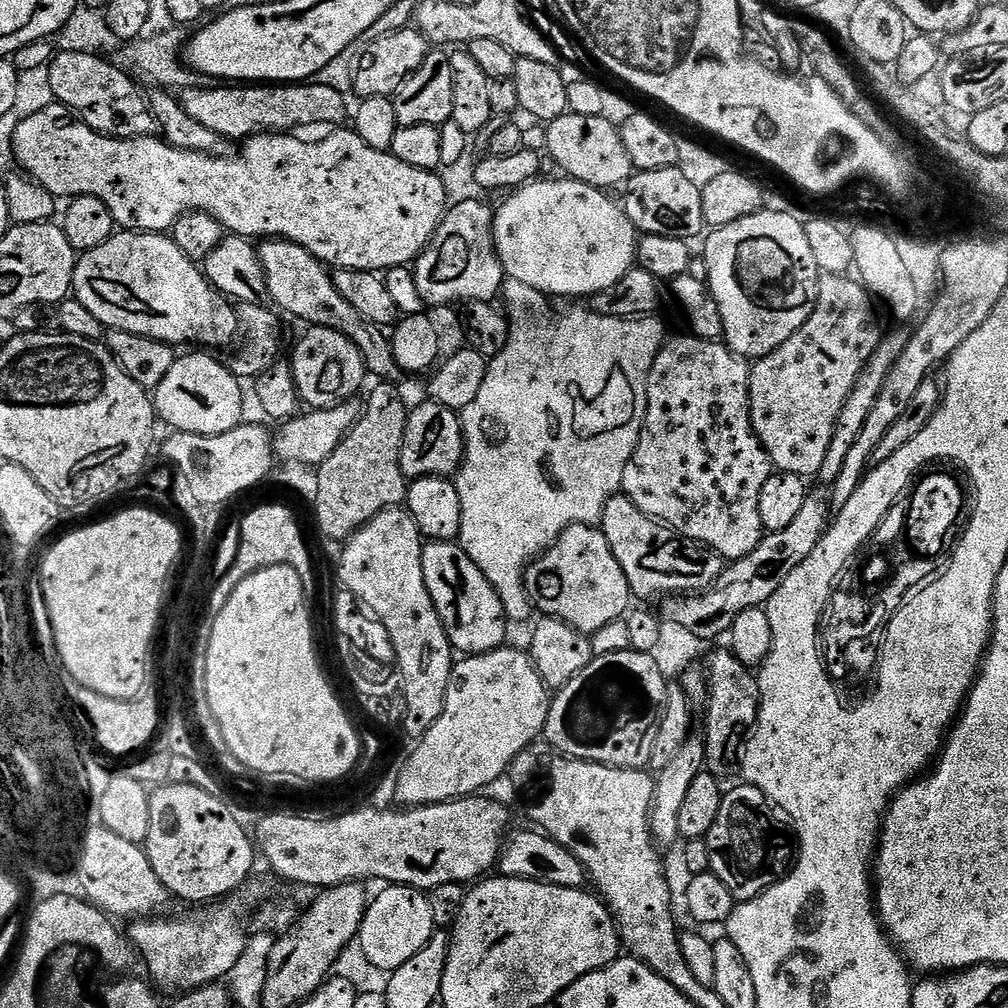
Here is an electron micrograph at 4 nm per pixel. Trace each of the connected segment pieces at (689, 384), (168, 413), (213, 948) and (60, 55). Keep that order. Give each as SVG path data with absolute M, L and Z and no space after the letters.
M676 336L673 340L671 337L666 346L661 348L659 354L656 355L654 366L650 370L646 418L640 431L638 446L626 466L622 489L623 495L629 496L634 502L634 506L638 506L638 510L642 510L648 516L660 521L660 523L673 528L675 532L679 532L686 539L696 540L699 544L713 548L718 555L723 556L725 561L728 562L740 560L746 554L750 554L750 550L754 550L764 539L766 533L762 526L762 518L758 514L758 494L762 494L762 486L766 486L766 478L770 478L774 471L772 460L766 454L760 439L756 437L756 431L750 418L749 371L749 361L743 356L737 356L723 342L715 344L714 341L703 340L700 336Z
M192 350L189 356L177 355L174 366L166 373L166 378L154 390L156 414L161 421L169 424L169 429L177 432L189 432L195 436L217 436L234 430L245 419L244 392L240 389L241 381L228 369L227 363L215 360L215 355L204 350Z
M228 902L192 911L196 912L189 916L176 916L173 920L140 918L126 932L131 947L139 955L140 952L144 955L147 975L161 993L183 994L223 981L249 944L250 932L244 929L243 922L236 917Z
M60 50L57 51L55 55L53 55L52 63L48 65L48 69L50 70L50 86L54 90L56 100L63 104L65 108L69 108L70 111L76 113L76 115L79 116L81 120L85 120L86 123L88 123L89 126L95 130L95 132L100 132L104 136L113 136L119 140L133 140L139 136L157 135L158 127L156 124L156 119L152 113L152 107L148 105L148 97L146 95L145 89L140 89L139 86L141 85L137 83L137 81L133 79L133 77L127 72L124 72L123 69L121 69L119 65L117 65L111 59L105 58L104 56L95 56L94 54L90 53L63 52Z

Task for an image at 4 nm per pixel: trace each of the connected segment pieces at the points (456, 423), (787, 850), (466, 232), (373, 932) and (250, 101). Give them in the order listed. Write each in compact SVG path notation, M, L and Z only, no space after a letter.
M425 399L425 404L413 407L408 413L408 425L404 435L404 445L400 451L400 469L405 477L419 478L421 476L455 477L464 463L464 427L460 425L460 417L446 406L437 404L435 400Z
M741 783L741 788L728 788L724 793L722 810L707 834L710 850L710 870L726 886L738 902L753 900L770 886L788 875L798 852L793 829L762 790L753 784Z
M464 200L449 207L432 241L414 261L416 279L420 281L424 299L429 305L456 303L471 306L497 299L495 296L506 284L506 277L496 252L495 222L493 206L480 200Z
M384 886L381 892L371 897L364 921L360 927L358 945L360 952L383 974L390 974L398 970L426 942L430 942L432 933L437 931L434 926L434 917L430 910L427 895L419 888L405 888L403 886Z
M300 82L300 92L293 90L291 86L212 86L216 88L198 88L199 86L188 86L183 89L182 92L182 103L186 114L190 114L190 118L196 119L197 122L202 122L202 126L207 126L209 130L214 130L214 134L222 134L227 140L233 142L243 142L250 136L257 134L288 134L293 130L300 130L296 128L308 128L311 124L332 124L328 126L340 126L344 120L344 115L349 115L350 108L344 105L346 100L345 93L334 90L330 86L316 85L309 82Z

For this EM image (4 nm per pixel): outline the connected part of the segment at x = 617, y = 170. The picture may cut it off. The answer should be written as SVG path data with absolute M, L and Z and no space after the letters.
M567 111L564 115L547 125L548 152L552 160L561 168L565 177L580 180L601 190L613 190L627 185L634 169L630 154L622 144L620 129L608 121L607 115L586 118L586 114L574 114Z

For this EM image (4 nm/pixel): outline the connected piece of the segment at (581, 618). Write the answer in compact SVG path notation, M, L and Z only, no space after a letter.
M591 524L567 528L532 562L524 585L537 613L566 622L585 634L602 630L606 622L621 619L629 611L628 603L634 600L632 587L626 582L622 566L618 566L618 558L614 558L610 550L610 542L606 542L599 527Z

